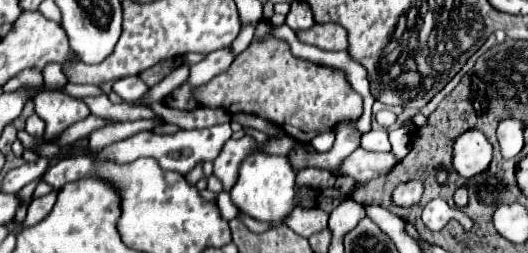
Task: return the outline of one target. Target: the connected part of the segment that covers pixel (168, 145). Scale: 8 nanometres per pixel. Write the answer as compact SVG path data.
M217 124L217 126L211 126L211 128L203 128L203 130L179 130L175 134L139 132L131 138L127 138L127 140L113 142L113 144L105 146L105 150L99 152L99 158L107 156L109 160L119 160L119 164L123 164L123 162L131 162L131 160L137 160L137 158L143 158L143 156L151 156L151 158L159 160L161 168L189 174L197 164L213 162L215 156L221 152L223 144L229 138L231 138L229 124Z

